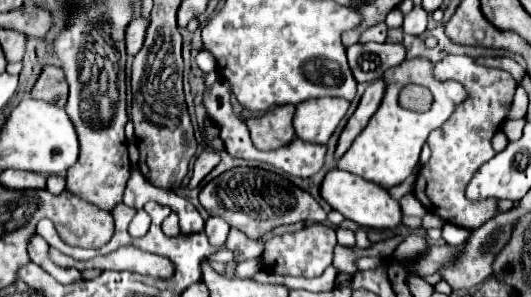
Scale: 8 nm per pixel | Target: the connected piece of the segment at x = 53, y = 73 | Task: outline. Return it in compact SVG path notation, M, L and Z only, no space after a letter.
M44 66L30 96L36 100L46 100L50 104L64 108L66 100L68 100L68 84L66 84L62 68Z

